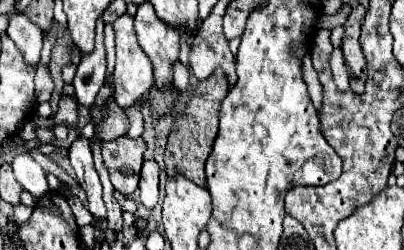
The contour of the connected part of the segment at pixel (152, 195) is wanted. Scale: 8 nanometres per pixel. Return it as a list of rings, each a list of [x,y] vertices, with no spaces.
[[[146,159],[142,165],[138,191],[140,191],[140,203],[144,207],[150,207],[150,209],[158,201],[158,173],[160,173],[158,163],[154,159]]]

